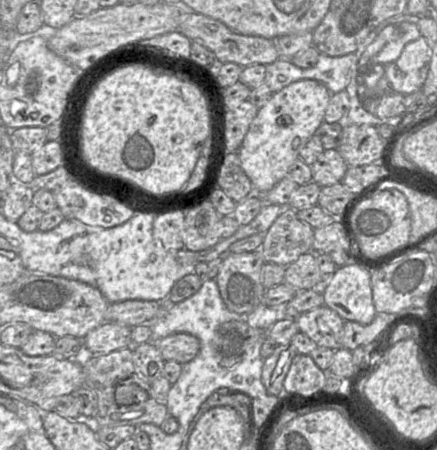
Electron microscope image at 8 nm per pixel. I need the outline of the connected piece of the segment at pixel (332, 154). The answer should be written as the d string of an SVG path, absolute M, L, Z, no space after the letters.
M324 150L311 165L312 182L321 187L342 182L349 166L336 150Z

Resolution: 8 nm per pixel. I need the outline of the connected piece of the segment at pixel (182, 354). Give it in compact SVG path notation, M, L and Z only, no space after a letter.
M173 333L154 341L165 361L175 361L182 365L193 360L200 351L200 341L188 333Z

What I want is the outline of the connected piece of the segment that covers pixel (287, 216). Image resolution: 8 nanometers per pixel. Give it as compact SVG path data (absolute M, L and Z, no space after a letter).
M287 209L265 233L257 251L266 263L288 266L313 250L314 228L301 220L294 209Z

